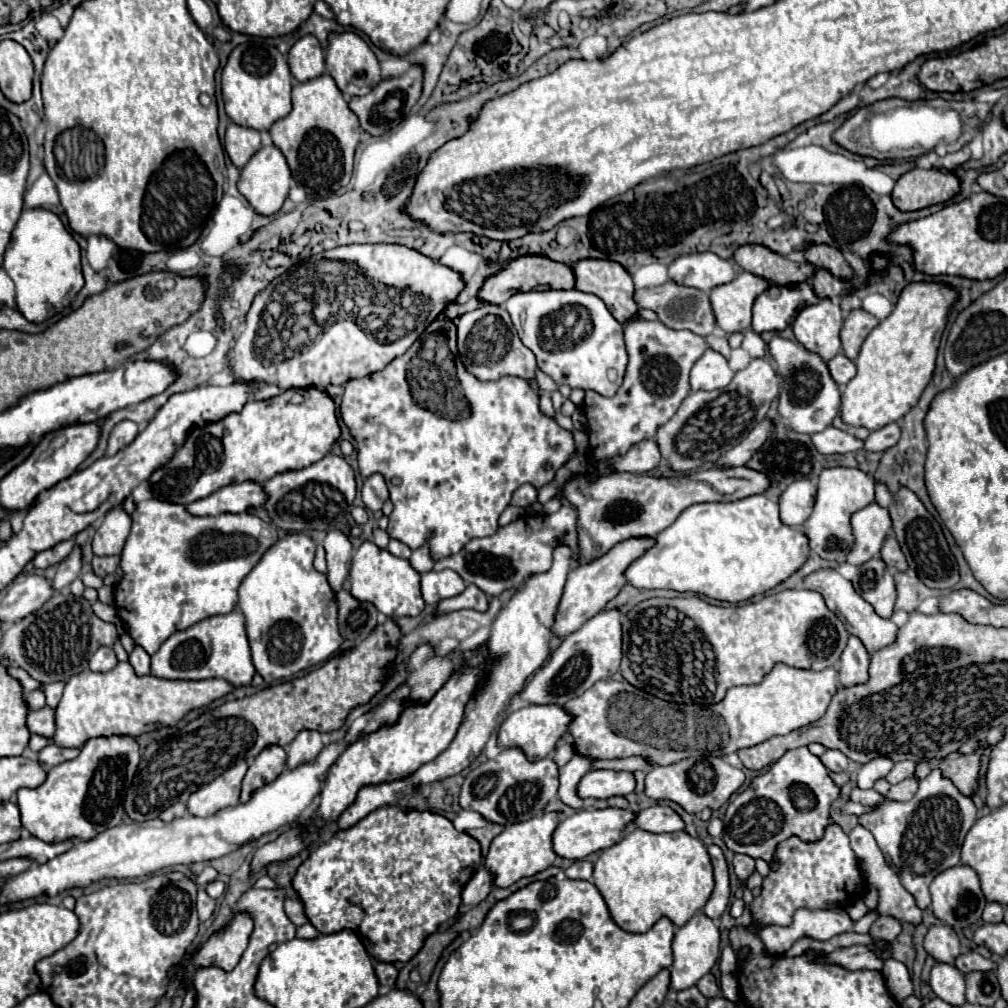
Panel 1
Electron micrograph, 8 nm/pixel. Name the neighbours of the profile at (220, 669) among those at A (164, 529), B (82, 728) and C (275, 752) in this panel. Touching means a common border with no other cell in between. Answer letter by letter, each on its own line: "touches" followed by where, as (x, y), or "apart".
A: touches (191, 625)
B: touches (194, 679)
C: apart

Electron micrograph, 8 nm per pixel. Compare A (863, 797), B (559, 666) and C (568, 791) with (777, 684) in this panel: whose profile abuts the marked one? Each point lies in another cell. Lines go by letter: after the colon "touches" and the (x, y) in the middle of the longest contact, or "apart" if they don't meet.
A: apart
B: touches (589, 688)
C: touches (585, 755)

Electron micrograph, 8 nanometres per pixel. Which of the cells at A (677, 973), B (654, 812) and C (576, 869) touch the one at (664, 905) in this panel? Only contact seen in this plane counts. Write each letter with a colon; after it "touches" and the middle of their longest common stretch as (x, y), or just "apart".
A: touches (689, 919)
B: touches (655, 833)
C: touches (592, 871)

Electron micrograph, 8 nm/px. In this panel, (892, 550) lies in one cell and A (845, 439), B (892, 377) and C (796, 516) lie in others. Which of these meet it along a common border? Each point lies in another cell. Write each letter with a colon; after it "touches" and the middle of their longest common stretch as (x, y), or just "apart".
A: apart
B: apart
C: apart

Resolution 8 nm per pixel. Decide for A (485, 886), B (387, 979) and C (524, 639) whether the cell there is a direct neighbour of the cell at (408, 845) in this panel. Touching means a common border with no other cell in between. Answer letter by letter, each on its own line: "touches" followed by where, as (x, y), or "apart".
A: touches (466, 883)
B: touches (383, 961)
C: touches (365, 816)

